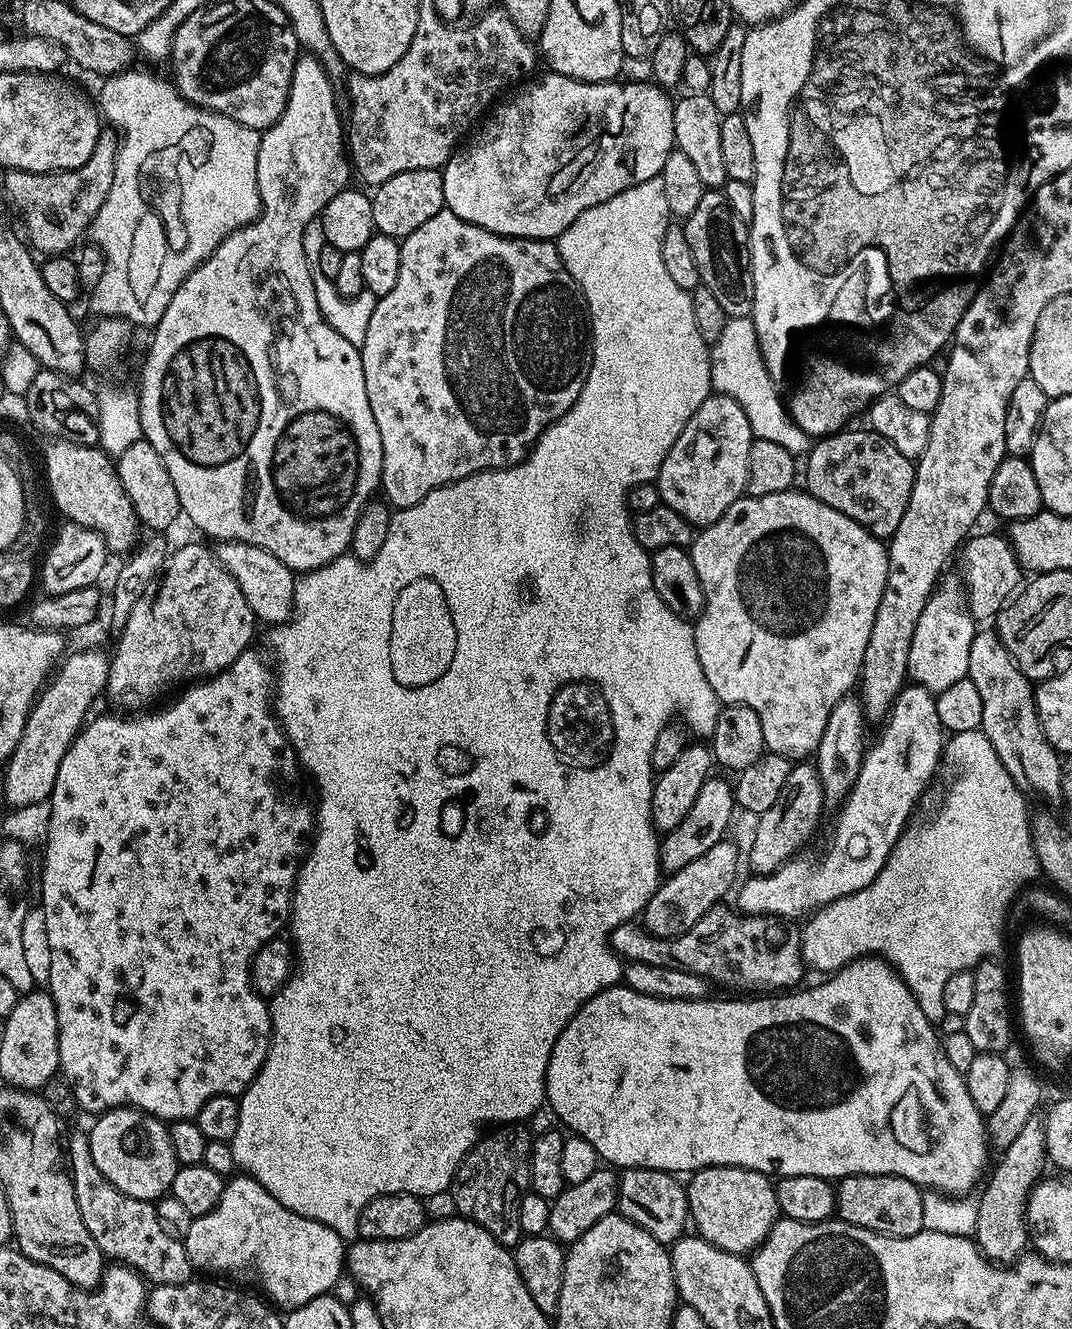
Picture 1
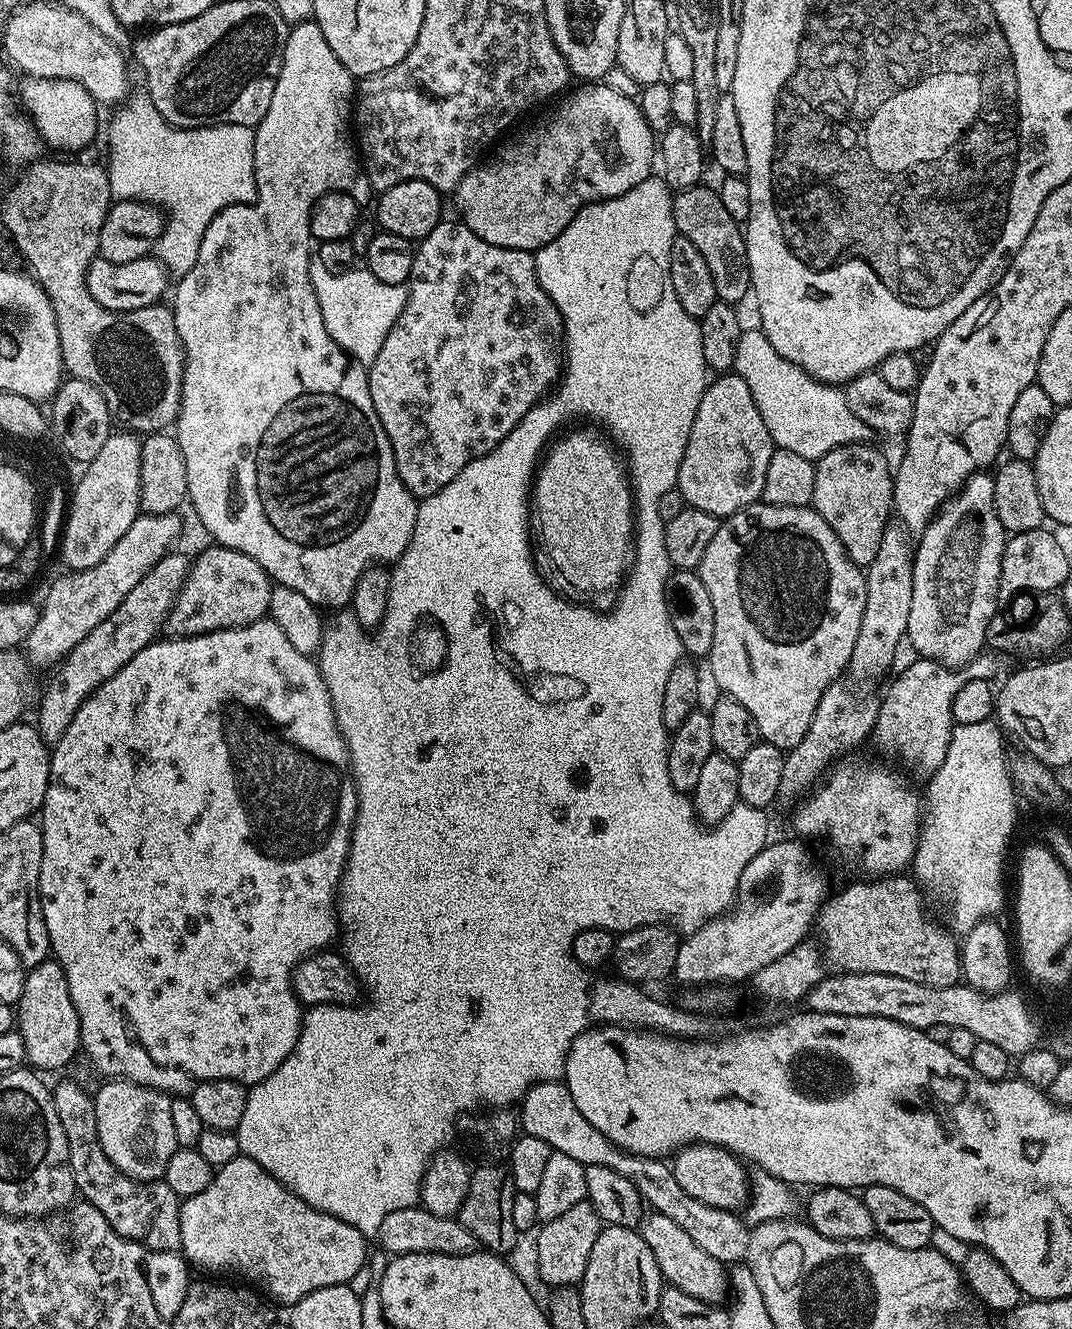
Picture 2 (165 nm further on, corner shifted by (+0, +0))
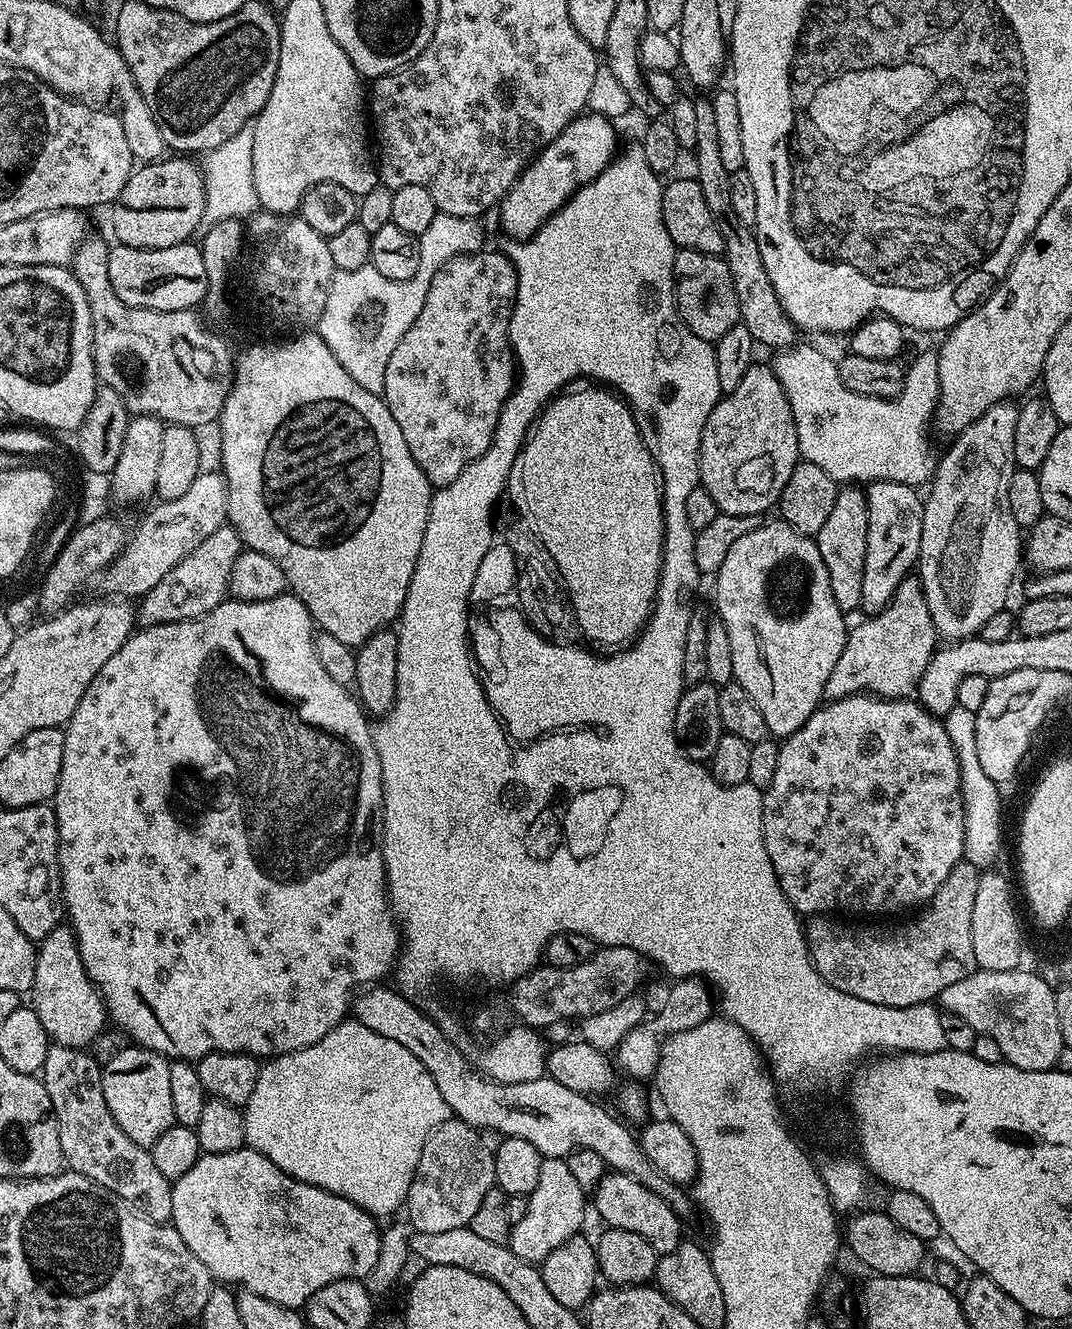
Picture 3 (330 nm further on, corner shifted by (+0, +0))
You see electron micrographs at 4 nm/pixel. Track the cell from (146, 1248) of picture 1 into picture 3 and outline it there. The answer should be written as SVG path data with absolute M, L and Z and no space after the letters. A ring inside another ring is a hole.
M49 1047L46 1062L42 1069L42 1079L46 1086L46 1094L50 1094L52 1114L58 1126L58 1138L62 1142L64 1163L71 1171L82 1174L98 1186L118 1194L131 1208L136 1209L155 1224L167 1225L172 1218L174 1202L172 1201L173 1181L167 1180L154 1166L151 1151L141 1144L126 1138L126 1130L114 1122L114 1114L110 1114L110 1106L106 1106L106 1094L102 1094L102 1064L91 1056L91 1051L82 1048Z

